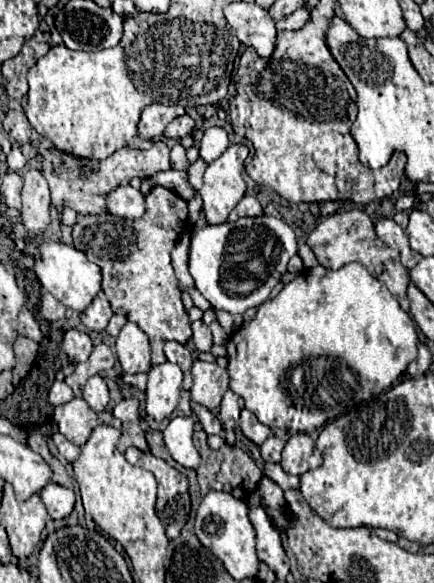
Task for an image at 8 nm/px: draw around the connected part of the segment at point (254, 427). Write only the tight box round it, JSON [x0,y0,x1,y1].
[240,409,270,445]

